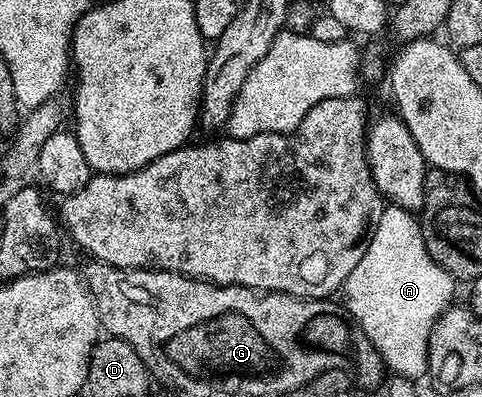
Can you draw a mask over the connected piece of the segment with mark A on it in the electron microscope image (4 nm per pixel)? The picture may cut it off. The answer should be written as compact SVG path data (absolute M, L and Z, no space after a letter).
M388 205L379 212L367 236L362 257L344 282L342 295L348 298L347 314L359 327L361 334L374 345L387 370L403 379L419 381L428 373L428 342L433 325L441 312L453 302L452 294L456 286L458 283L452 274L430 257L419 218L411 211Z

